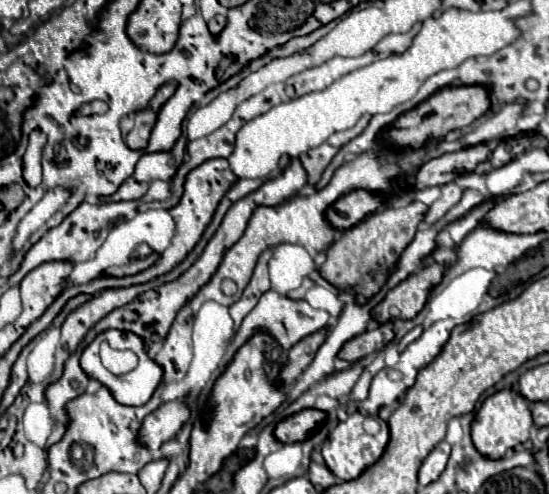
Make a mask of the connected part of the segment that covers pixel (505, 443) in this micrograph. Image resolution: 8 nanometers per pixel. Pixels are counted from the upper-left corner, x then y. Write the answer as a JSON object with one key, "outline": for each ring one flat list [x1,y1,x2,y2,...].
{"outline":[[503,388,483,400,473,420,471,436,473,436,475,448,481,454,487,454,489,458,503,458,507,448,515,448,517,444,523,444,525,440,529,440,531,426,533,426,533,418,529,410,529,400,523,398,521,392,515,388]]}

